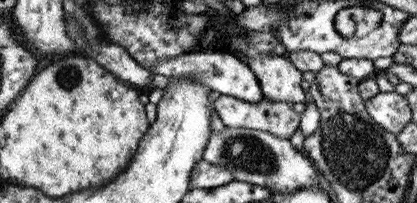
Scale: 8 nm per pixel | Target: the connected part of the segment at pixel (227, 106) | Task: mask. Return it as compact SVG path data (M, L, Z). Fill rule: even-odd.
M220 95L214 101L213 107L218 112L218 116L225 127L268 131L270 134L290 139L301 121L301 114L292 109L293 104L294 102L270 102L266 98L260 102L252 103L244 102L240 98L234 98L234 96Z

